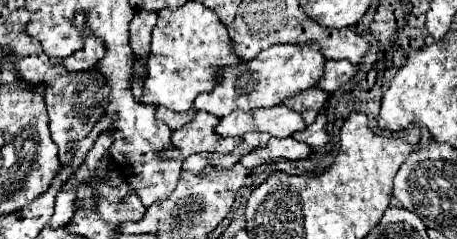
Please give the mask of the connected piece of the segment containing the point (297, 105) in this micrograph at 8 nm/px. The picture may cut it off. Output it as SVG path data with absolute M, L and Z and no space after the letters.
M316 87L304 93L304 97L296 97L296 101L284 101L284 105L288 105L290 109L296 109L304 117L306 125L310 125L316 119L316 115L322 111L326 101L328 101L328 93Z

